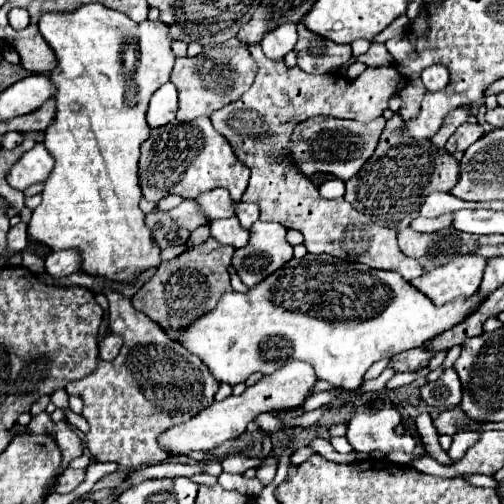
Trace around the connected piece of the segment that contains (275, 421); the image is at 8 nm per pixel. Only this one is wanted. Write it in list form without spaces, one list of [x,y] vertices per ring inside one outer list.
[[[260,414],[258,418],[256,418],[256,424],[258,424],[258,428],[262,428],[262,430],[266,430],[266,432],[278,432],[278,430],[282,430],[282,420],[276,416],[276,414]]]

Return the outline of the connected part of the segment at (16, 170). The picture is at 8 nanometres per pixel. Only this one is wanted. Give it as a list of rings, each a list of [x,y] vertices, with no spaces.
[[[36,144],[32,150],[28,150],[8,172],[8,184],[16,190],[24,190],[32,184],[40,184],[48,178],[50,170],[54,166],[52,156],[46,152],[44,144]]]

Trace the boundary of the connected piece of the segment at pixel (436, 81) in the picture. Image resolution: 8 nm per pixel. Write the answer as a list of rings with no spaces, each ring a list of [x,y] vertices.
[[[442,64],[428,66],[428,68],[422,72],[422,82],[424,82],[426,90],[430,90],[430,92],[436,92],[436,90],[446,88],[446,86],[448,86],[448,82],[450,82],[448,68],[446,68],[446,66],[442,66]]]

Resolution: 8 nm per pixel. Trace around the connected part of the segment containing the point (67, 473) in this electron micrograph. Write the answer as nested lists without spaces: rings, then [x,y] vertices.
[[[64,470],[62,474],[60,474],[60,484],[58,484],[58,492],[60,494],[68,494],[68,492],[72,492],[82,480],[84,480],[84,470]]]

